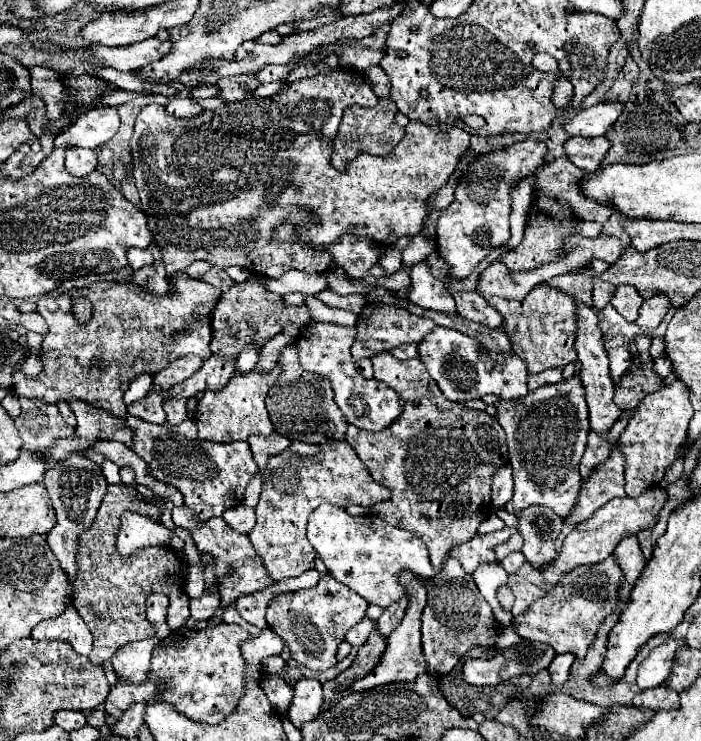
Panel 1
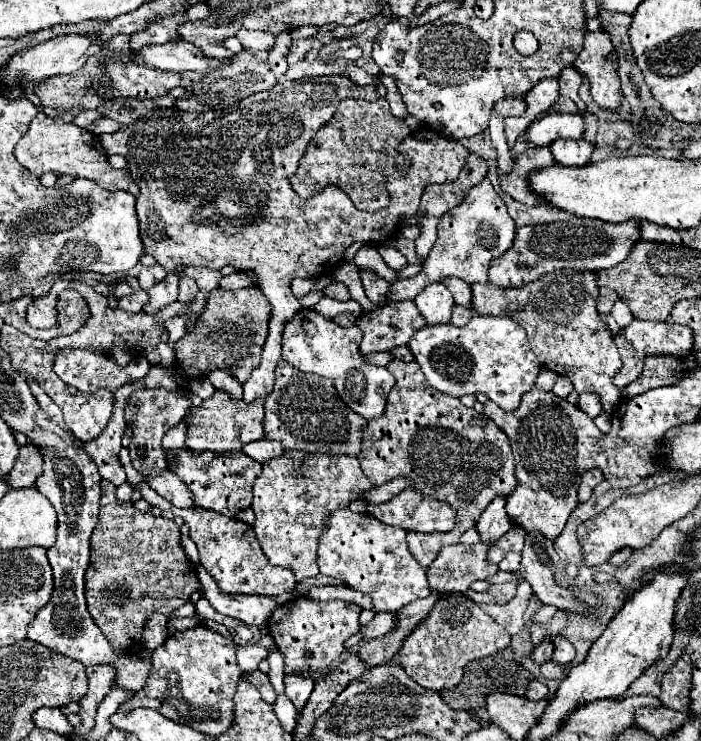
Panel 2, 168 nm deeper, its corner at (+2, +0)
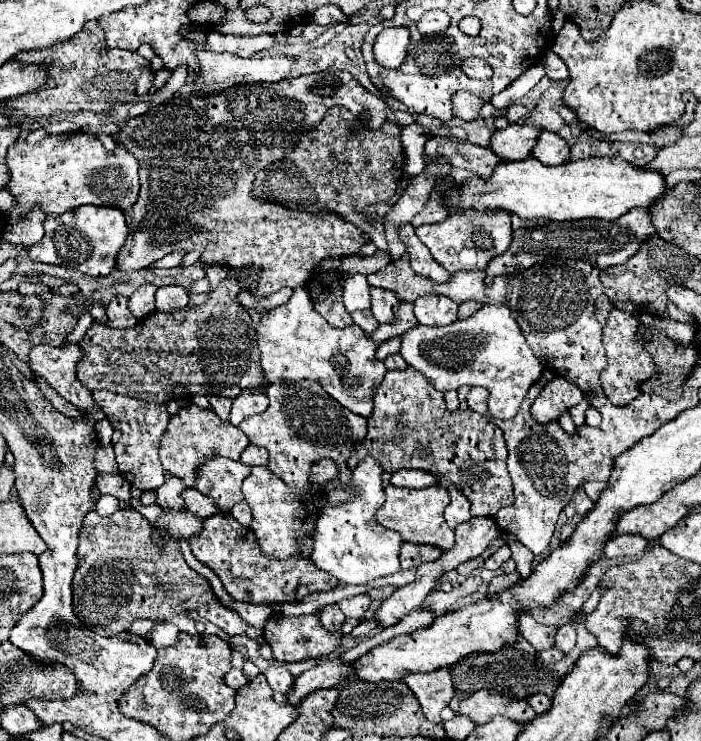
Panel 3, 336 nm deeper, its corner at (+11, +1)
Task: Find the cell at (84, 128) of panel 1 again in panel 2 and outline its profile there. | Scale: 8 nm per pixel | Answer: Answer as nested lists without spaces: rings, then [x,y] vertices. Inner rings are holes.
[[[100,117],[100,119],[96,119],[94,123],[92,123],[92,133],[94,135],[104,135],[104,133],[114,133],[114,131],[118,131],[120,129],[120,125],[116,121],[112,121],[112,119],[108,119],[108,117]]]

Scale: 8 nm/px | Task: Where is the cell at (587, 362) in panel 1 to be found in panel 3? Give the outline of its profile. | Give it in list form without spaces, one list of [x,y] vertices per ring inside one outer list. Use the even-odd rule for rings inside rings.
[[[583,400],[581,404],[577,404],[577,406],[573,406],[573,408],[569,410],[575,426],[583,426],[583,424],[585,424],[585,410],[587,410],[587,408],[589,408],[589,402]]]

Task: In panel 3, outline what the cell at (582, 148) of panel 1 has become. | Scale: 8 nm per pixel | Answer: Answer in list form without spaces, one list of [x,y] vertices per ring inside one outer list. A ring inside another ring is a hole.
[[[539,132],[539,138],[531,150],[531,156],[537,158],[541,164],[559,166],[569,160],[569,146],[561,136],[553,132]]]

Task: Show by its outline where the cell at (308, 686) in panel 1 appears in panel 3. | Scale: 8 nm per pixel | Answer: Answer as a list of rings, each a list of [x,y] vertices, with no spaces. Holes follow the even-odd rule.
[[[269,666],[263,674],[267,678],[267,684],[273,690],[279,690],[283,694],[291,692],[291,688],[293,688],[293,676],[285,668],[281,668],[281,666]]]

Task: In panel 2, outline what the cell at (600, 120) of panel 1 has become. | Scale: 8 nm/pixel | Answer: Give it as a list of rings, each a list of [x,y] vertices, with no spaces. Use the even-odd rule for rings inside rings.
[[[552,113],[528,127],[528,141],[546,147],[556,139],[580,139],[586,131],[582,113]]]

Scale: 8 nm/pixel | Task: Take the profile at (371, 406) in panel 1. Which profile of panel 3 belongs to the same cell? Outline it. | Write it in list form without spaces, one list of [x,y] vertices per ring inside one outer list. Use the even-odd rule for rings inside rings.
[[[295,288],[293,296],[280,306],[268,311],[257,326],[257,342],[261,350],[261,366],[265,382],[279,380],[313,380],[319,382],[325,392],[353,414],[371,416],[373,392],[381,384],[387,368],[377,360],[377,344],[359,328],[331,328],[319,314],[313,316],[309,292]]]

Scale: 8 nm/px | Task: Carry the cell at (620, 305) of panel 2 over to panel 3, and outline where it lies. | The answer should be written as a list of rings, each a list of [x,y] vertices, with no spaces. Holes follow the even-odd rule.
[[[611,308],[607,324],[603,326],[603,346],[607,354],[607,366],[601,372],[601,388],[615,406],[625,406],[633,398],[637,398],[641,394],[639,386],[655,372],[651,354],[641,344],[637,344],[637,330],[639,330],[637,316],[621,312],[619,308]]]

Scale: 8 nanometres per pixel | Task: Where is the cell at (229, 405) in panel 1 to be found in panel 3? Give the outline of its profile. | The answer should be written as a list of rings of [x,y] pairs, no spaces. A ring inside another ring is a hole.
[[[195,404],[179,410],[167,424],[167,430],[161,438],[159,456],[163,462],[163,468],[171,474],[183,480],[185,488],[195,488],[195,478],[201,468],[201,464],[215,456],[225,456],[231,460],[239,460],[241,452],[249,446],[249,440],[243,436],[243,432],[233,426],[231,422],[221,422],[219,416],[211,410],[203,410]]]

